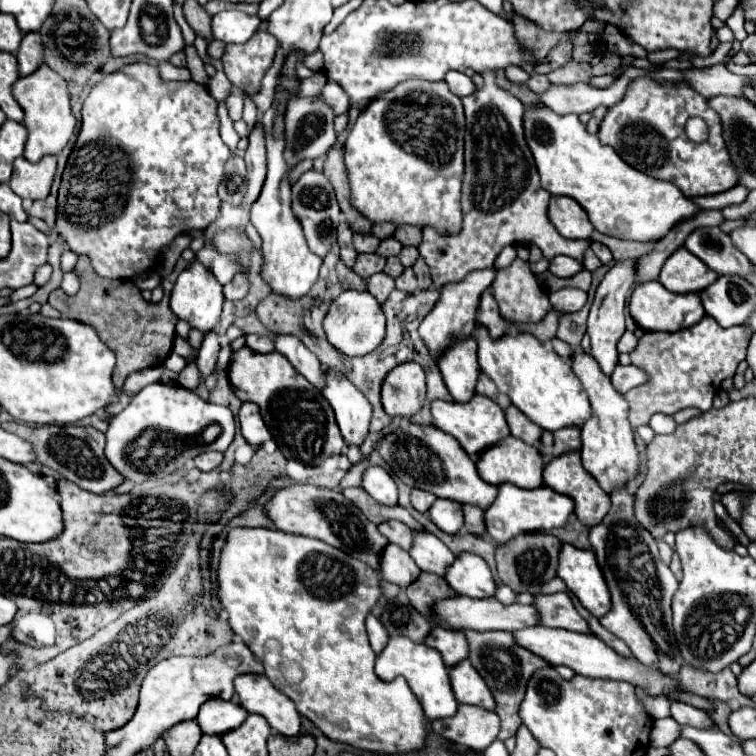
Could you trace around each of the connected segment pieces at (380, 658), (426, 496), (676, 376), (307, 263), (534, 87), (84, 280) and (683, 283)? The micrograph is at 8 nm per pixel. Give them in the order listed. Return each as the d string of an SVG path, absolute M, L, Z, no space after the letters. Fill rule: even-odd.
M403 635L389 637L387 647L377 655L375 675L383 681L393 681L395 677L403 675L407 679L411 691L415 693L415 697L421 699L423 711L431 721L441 719L441 717L451 717L457 711L457 701L455 701L455 695L449 685L447 667L443 665L439 651L427 647L425 643L413 643L411 639L407 639Z
M413 489L411 491L411 505L417 509L417 511L421 511L421 513L427 513L429 511L429 507L435 503L435 495L431 495L431 493L427 493L427 491L421 491L421 489Z
M705 315L697 325L681 329L679 333L647 331L631 353L633 365L641 367L651 377L643 387L635 387L625 393L631 427L637 429L639 425L647 425L655 413L673 415L687 407L697 407L699 411L711 409L711 401L721 381L733 377L737 365L745 359L751 333L753 331L743 325L723 329L709 315Z
M273 101L273 105L261 115L261 127L265 133L265 145L267 145L267 179L263 185L263 191L259 199L251 207L251 223L257 227L261 239L263 239L263 279L271 285L271 291L277 295L287 295L289 299L299 299L307 295L307 291L313 287L319 267L321 267L321 257L317 257L303 235L303 227L297 219L297 215L291 209L291 179L287 171L291 169L289 163L283 157L285 149L285 137L277 137L273 131L279 103Z
M538 74L531 77L527 85L533 92L543 93L548 89L550 83L546 74Z
M79 257L77 265L75 265L75 269L73 269L73 271L81 271L81 275L79 275L81 289L79 289L79 293L73 295L73 297L69 297L69 295L65 295L61 289L55 289L55 291L49 295L49 305L55 307L63 317L73 317L73 319L79 319L79 321L89 323L89 325L93 325L95 329L99 329L99 333L101 333L99 337L101 337L101 339L107 343L107 347L111 347L111 349L115 351L115 355L117 355L117 365L115 365L115 373L113 373L113 383L121 389L123 383L125 383L125 377L127 377L129 373L135 373L135 371L141 371L141 369L147 369L147 367L163 365L163 363L165 363L165 355L169 357L169 353L173 351L177 317L175 317L173 311L169 309L169 295L171 295L171 291L173 291L173 285L175 285L175 279L177 279L179 271L183 271L187 265L189 265L189 261L179 259L177 269L175 269L167 279L163 279L163 285L165 285L165 295L163 295L163 299L161 299L159 303L151 303L151 301L145 301L145 299L141 297L141 291L139 291L139 287L137 287L133 281L99 279L99 275L95 275L89 259L87 259L87 257ZM77 299L115 299L115 309L111 309L109 313L103 313L103 311L93 311L93 309L89 309L89 307L71 305L71 303L77 301Z
M685 247L667 259L659 273L659 283L671 293L697 293L715 279L717 275Z

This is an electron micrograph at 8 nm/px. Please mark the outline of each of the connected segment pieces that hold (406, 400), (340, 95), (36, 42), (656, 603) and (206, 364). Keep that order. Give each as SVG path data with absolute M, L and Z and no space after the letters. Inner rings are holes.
M405 361L391 369L381 385L381 403L389 417L407 417L425 403L425 373L419 363Z
M327 79L327 85L325 85L321 97L327 99L327 103L331 103L331 107L335 107L335 115L341 115L341 113L349 111L349 97L337 81Z
M31 31L25 33L21 39L21 47L17 51L17 67L19 67L19 75L31 75L31 71L35 71L41 63L43 63L43 55L41 55L41 35Z
M625 487L623 491L611 493L611 509L605 519L591 529L589 541L611 593L611 611L603 615L599 623L623 639L635 659L657 665L669 675L677 675L683 665L671 625L671 599L677 591L677 579L669 565L661 561L657 541L635 519L633 497Z
M211 333L211 335L205 335L203 339L203 345L199 349L199 355L195 359L195 365L201 373L201 377L209 377L215 369L215 363L217 363L217 355L219 355L219 341L217 341L217 333Z

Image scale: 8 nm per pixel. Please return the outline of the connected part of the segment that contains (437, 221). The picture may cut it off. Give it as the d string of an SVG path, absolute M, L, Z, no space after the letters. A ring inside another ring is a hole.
M401 83L397 89L375 97L357 117L345 139L345 167L351 185L351 207L371 223L393 223L395 227L415 225L433 227L439 235L457 235L461 231L461 185L465 173L463 157L465 115L457 95L447 85L437 83L437 97L415 91Z

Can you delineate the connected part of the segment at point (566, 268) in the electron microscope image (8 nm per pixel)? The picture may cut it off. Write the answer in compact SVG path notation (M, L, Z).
M563 255L553 257L553 259L551 259L551 267L549 267L549 271L551 271L553 275L561 277L561 279L569 279L569 277L577 275L581 269L583 269L583 267L581 267L581 263L579 263L577 259L573 259L573 257L563 257Z

